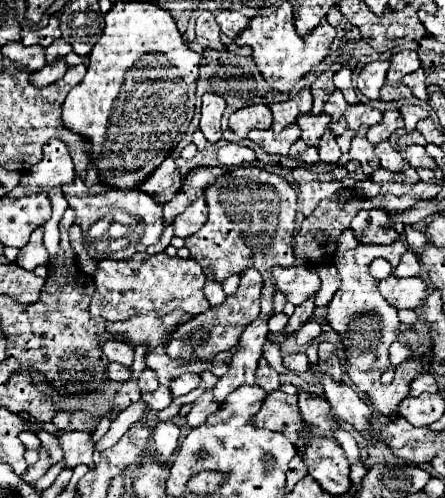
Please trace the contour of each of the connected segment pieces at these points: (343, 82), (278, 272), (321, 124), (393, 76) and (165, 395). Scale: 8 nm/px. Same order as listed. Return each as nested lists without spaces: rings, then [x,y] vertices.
[[[342,67],[336,75],[334,75],[334,85],[344,93],[344,97],[346,97],[346,101],[348,103],[356,103],[358,99],[356,99],[356,93],[354,93],[354,87],[352,87],[352,71],[350,71],[350,67]]]
[[[292,265],[292,267],[274,267],[270,271],[274,287],[292,299],[294,305],[300,305],[304,299],[314,295],[320,289],[320,277],[314,267]]]
[[[304,113],[298,117],[298,125],[302,129],[302,139],[308,143],[308,145],[318,145],[322,133],[326,131],[328,123],[330,123],[330,115],[326,113],[320,113],[320,115],[314,115],[314,113]]]
[[[398,51],[392,55],[392,61],[390,61],[390,71],[388,71],[388,79],[390,81],[400,81],[406,73],[412,73],[420,67],[420,59],[418,59],[418,53],[416,51]]]
[[[160,385],[154,393],[144,393],[142,399],[148,403],[150,409],[154,411],[160,411],[160,409],[166,409],[170,403],[172,403],[172,391],[164,385]]]

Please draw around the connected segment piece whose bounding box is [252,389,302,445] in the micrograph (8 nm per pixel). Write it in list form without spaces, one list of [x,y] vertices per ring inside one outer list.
[[[272,391],[266,395],[262,409],[252,417],[256,427],[278,431],[286,435],[294,445],[298,443],[296,431],[302,429],[302,417],[298,411],[298,395],[286,395],[284,391]]]

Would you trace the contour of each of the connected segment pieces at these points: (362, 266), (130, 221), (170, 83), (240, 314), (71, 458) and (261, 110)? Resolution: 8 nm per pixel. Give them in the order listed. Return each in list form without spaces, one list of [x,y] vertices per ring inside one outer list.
[[[394,241],[390,245],[368,245],[362,243],[360,247],[352,251],[338,251],[334,255],[334,265],[338,267],[338,273],[342,277],[342,285],[332,297],[328,305],[328,323],[332,325],[334,331],[340,333],[340,337],[346,343],[346,373],[352,379],[352,383],[364,391],[372,403],[372,407],[382,413],[392,417],[396,413],[396,407],[402,399],[409,396],[411,382],[420,374],[420,363],[418,359],[408,359],[400,363],[394,370],[394,378],[391,384],[380,383],[380,375],[390,367],[388,359],[388,347],[396,341],[396,335],[402,327],[396,307],[388,305],[386,299],[378,291],[378,283],[370,277],[368,265],[376,257],[384,257],[392,263],[392,267],[398,265],[402,253],[406,251],[406,245],[402,241]]]
[[[104,185],[104,187],[98,187],[96,193],[76,195],[76,199],[72,199],[68,205],[76,211],[76,223],[82,227],[84,235],[88,233],[88,229],[96,221],[110,219],[110,225],[112,225],[112,229],[108,229],[110,239],[106,239],[106,241],[84,241],[86,251],[96,261],[100,261],[100,259],[128,259],[138,251],[146,251],[148,245],[158,243],[158,239],[164,231],[162,205],[158,205],[148,193],[142,193],[140,189],[116,189],[116,187]]]
[[[118,1],[104,15],[104,21],[104,33],[88,55],[88,73],[62,105],[62,121],[92,141],[92,161],[98,169],[136,169],[136,145],[146,133],[170,133],[174,139],[182,139],[188,131],[194,115],[200,55],[184,43],[172,15],[154,3]]]
[[[244,269],[244,273],[240,273],[240,287],[234,295],[228,295],[222,305],[210,307],[208,311],[178,325],[166,347],[168,357],[184,361],[210,361],[220,351],[228,351],[230,347],[234,347],[246,325],[250,325],[260,315],[261,289],[262,275],[256,273],[256,269]]]
[[[68,431],[60,435],[60,445],[64,451],[66,467],[76,467],[80,463],[92,465],[94,441],[84,435],[84,431]]]
[[[250,105],[230,115],[230,129],[238,137],[246,137],[250,129],[270,129],[272,113],[266,105]]]

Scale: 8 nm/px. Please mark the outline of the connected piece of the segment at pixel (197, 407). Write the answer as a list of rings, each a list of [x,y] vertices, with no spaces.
[[[204,391],[204,393],[202,393],[202,397],[194,401],[194,405],[192,405],[190,413],[186,415],[188,427],[190,427],[190,429],[200,427],[200,425],[206,421],[206,417],[208,417],[208,415],[212,415],[214,411],[218,411],[218,405],[216,405],[216,401],[214,401],[212,393],[210,393],[210,391]]]

